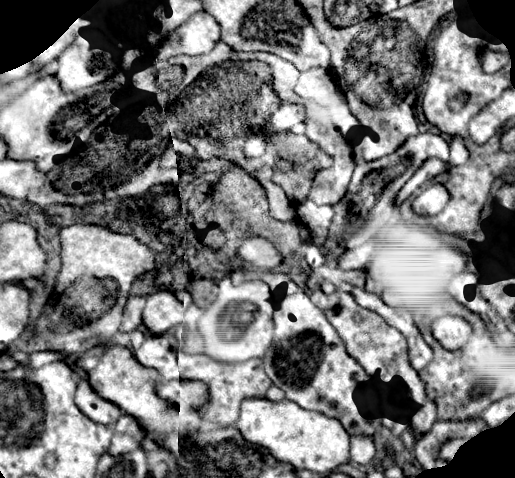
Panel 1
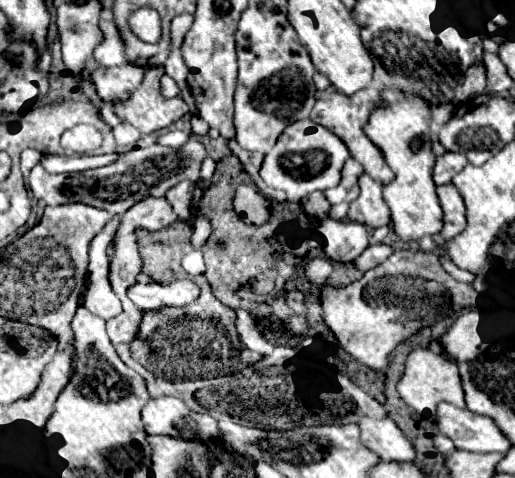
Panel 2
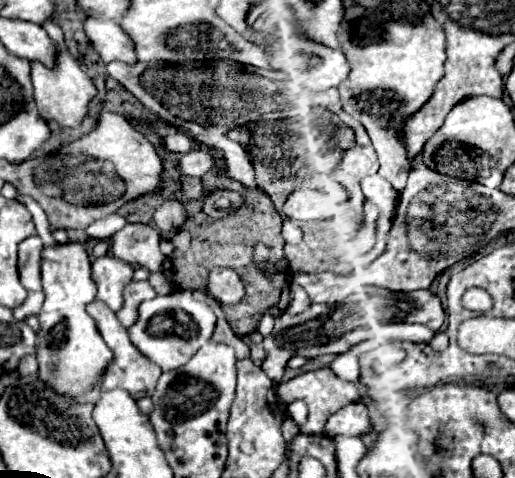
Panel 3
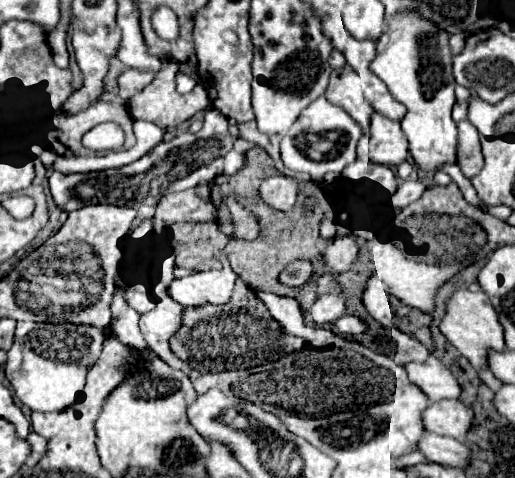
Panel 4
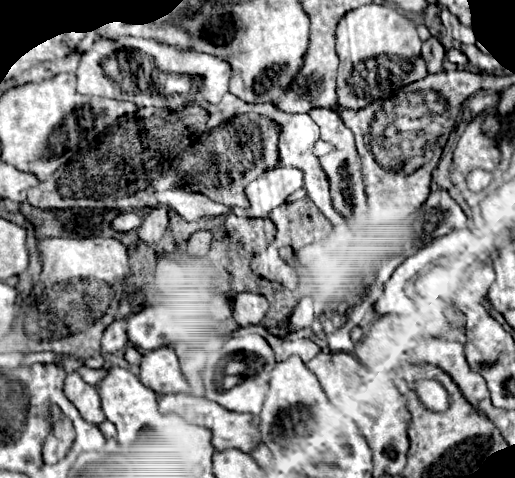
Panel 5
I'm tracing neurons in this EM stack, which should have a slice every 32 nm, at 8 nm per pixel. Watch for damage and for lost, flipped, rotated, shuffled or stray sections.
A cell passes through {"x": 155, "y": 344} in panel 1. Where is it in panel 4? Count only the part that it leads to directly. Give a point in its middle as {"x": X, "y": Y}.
{"x": 388, "y": 147}

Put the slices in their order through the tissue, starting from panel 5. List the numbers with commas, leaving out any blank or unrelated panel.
5, 4, 3, 2, 1

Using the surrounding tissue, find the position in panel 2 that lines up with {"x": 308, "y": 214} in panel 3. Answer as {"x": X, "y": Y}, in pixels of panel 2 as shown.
{"x": 178, "y": 284}

